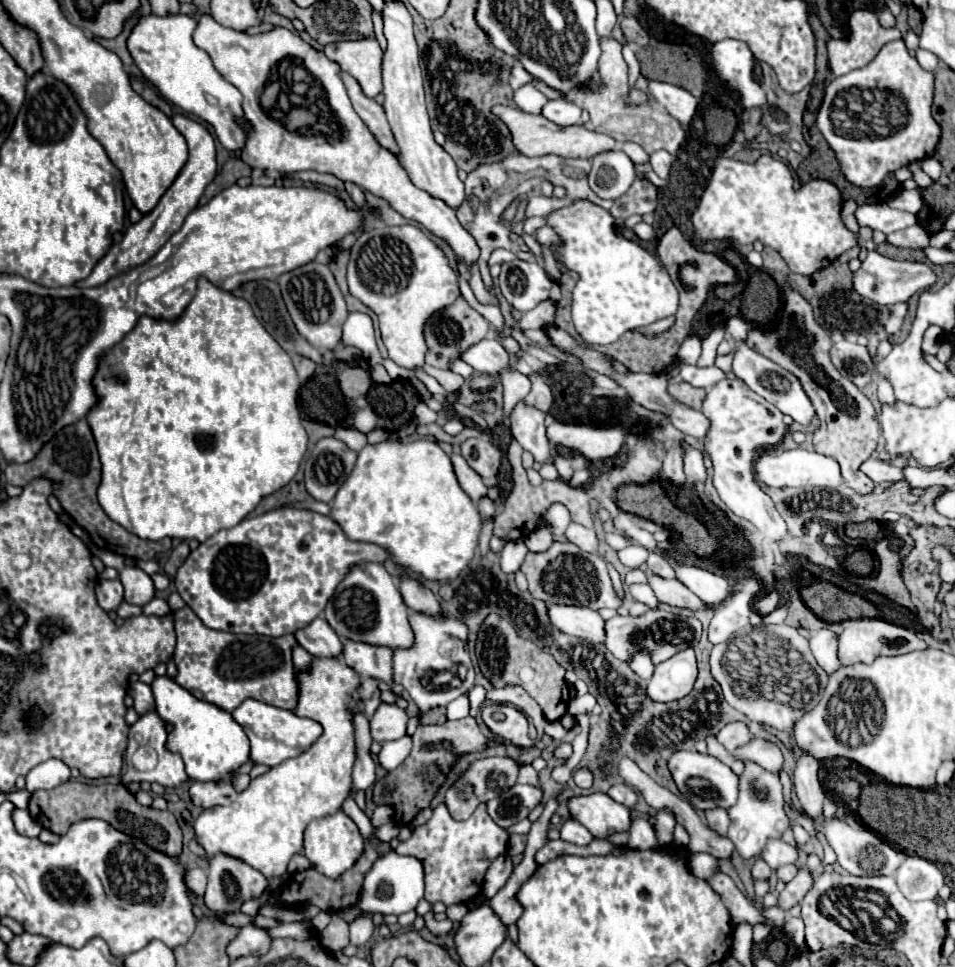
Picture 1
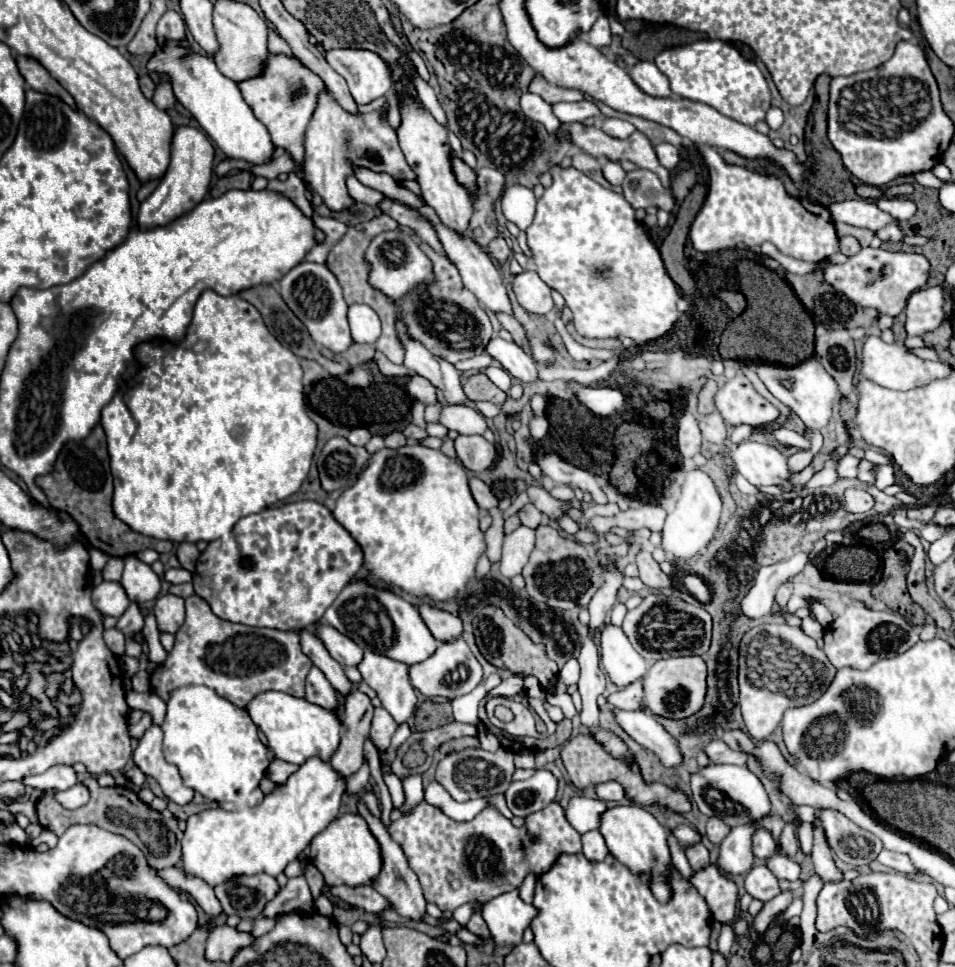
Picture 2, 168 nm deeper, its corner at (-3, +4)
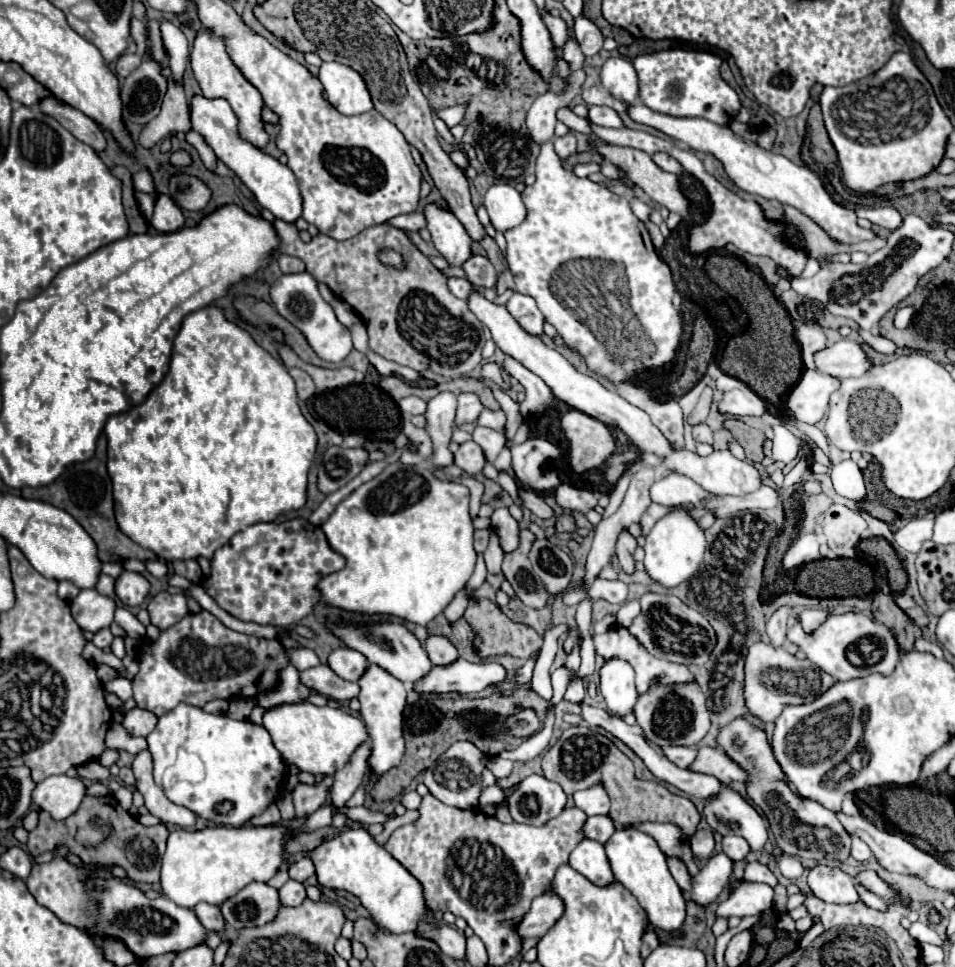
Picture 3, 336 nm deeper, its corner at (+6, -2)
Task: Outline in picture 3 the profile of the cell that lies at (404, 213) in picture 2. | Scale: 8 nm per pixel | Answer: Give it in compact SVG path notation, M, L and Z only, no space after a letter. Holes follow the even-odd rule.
M449 278L447 280L447 286L461 300L467 300L469 294L471 294L471 284L467 280L461 280L461 278Z

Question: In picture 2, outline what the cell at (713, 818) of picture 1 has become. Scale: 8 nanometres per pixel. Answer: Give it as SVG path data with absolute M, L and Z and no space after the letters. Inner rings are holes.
M718 816L708 818L708 822L706 822L706 836L708 836L708 840L712 844L720 844L728 836L728 832L730 832L730 826L724 820L720 820Z

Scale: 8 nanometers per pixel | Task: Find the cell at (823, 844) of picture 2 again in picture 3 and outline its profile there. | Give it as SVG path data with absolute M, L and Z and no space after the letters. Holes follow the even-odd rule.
M815 866L809 870L809 888L817 898L823 902L833 902L833 904L855 904L859 902L857 888L853 884L853 878L845 874L839 868L831 866Z

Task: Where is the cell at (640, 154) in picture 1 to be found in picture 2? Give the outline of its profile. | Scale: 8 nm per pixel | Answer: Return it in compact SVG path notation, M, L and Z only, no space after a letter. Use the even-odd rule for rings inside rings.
M604 118L602 120L602 130L614 138L628 138L634 132L634 126L628 124L626 120L618 120L618 118Z

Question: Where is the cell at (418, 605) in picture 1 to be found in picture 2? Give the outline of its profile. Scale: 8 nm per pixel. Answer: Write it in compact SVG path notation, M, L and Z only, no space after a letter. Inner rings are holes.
M420 604L418 612L438 642L454 640L456 636L462 634L462 622L458 616L444 612L444 610L438 610L430 604Z

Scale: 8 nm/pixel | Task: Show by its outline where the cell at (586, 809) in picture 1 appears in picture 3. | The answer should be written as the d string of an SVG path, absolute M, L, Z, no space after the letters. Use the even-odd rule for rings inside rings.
M621 828L621 830L615 830L615 834L605 842L605 850L611 862L615 880L621 882L637 898L649 922L655 928L665 932L679 932L687 916L685 898L677 882L671 878L671 872L667 870L665 854L659 850L655 838L651 838L649 834L637 832L633 828Z

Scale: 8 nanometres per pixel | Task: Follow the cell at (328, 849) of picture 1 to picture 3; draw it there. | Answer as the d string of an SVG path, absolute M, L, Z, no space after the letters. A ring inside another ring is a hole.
M365 828L343 830L335 838L325 840L315 850L305 852L305 856L313 860L319 884L355 894L381 928L401 934L417 932L421 922L437 924L435 914L425 904L421 882L409 874L409 870L403 868L383 846L375 844Z

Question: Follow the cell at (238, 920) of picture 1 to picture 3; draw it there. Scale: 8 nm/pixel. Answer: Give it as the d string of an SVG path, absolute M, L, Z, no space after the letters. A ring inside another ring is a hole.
M289 880L279 890L279 896L281 896L283 906L299 906L299 902L303 902L303 898L305 898L305 886L297 880Z

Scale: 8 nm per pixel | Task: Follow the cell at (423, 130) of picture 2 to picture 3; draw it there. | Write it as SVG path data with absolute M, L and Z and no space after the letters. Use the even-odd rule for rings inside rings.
M435 204L425 206L425 218L437 252L449 262L451 268L461 268L473 256L473 242L467 230L463 230L463 224L451 212L445 212Z

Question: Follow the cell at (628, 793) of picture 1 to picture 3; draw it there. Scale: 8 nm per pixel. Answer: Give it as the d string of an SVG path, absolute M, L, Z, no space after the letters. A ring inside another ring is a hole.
M593 786L591 790L579 790L573 794L573 802L587 816L603 816L609 814L609 798L601 786Z

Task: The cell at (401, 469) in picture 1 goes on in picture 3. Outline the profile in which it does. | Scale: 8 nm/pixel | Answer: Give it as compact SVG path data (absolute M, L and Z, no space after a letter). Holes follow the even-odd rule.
M399 462L387 466L379 476L375 476L373 480L361 484L355 492L351 492L345 500L339 502L339 506L335 508L335 512L327 518L327 522L321 524L321 530L331 546L331 550L335 550L337 554L341 554L345 558L345 568L333 574L327 574L319 580L317 590L321 594L321 602L331 606L331 608L341 608L343 612L357 612L357 614L385 614L385 616L397 616L401 620L419 624L419 626L427 626L437 614L441 614L445 610L445 606L455 598L455 594L465 586L465 582L469 580L473 568L475 568L475 550L473 550L473 524L471 524L471 516L469 516L469 490L461 484L453 484L453 482L441 482L437 480L429 468L425 466L403 466Z

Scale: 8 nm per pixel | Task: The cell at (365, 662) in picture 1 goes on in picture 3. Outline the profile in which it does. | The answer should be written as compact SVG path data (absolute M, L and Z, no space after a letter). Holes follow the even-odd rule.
M371 664L367 668L367 674L363 674L363 678L359 680L359 686L361 686L361 692L359 692L361 710L359 710L359 714L369 730L369 748L371 748L371 754L367 760L369 774L379 778L387 770L397 766L403 758L403 750L405 750L403 708L405 708L407 690L405 690L401 680L397 680L387 670L383 670L381 666L375 666L375 664Z

